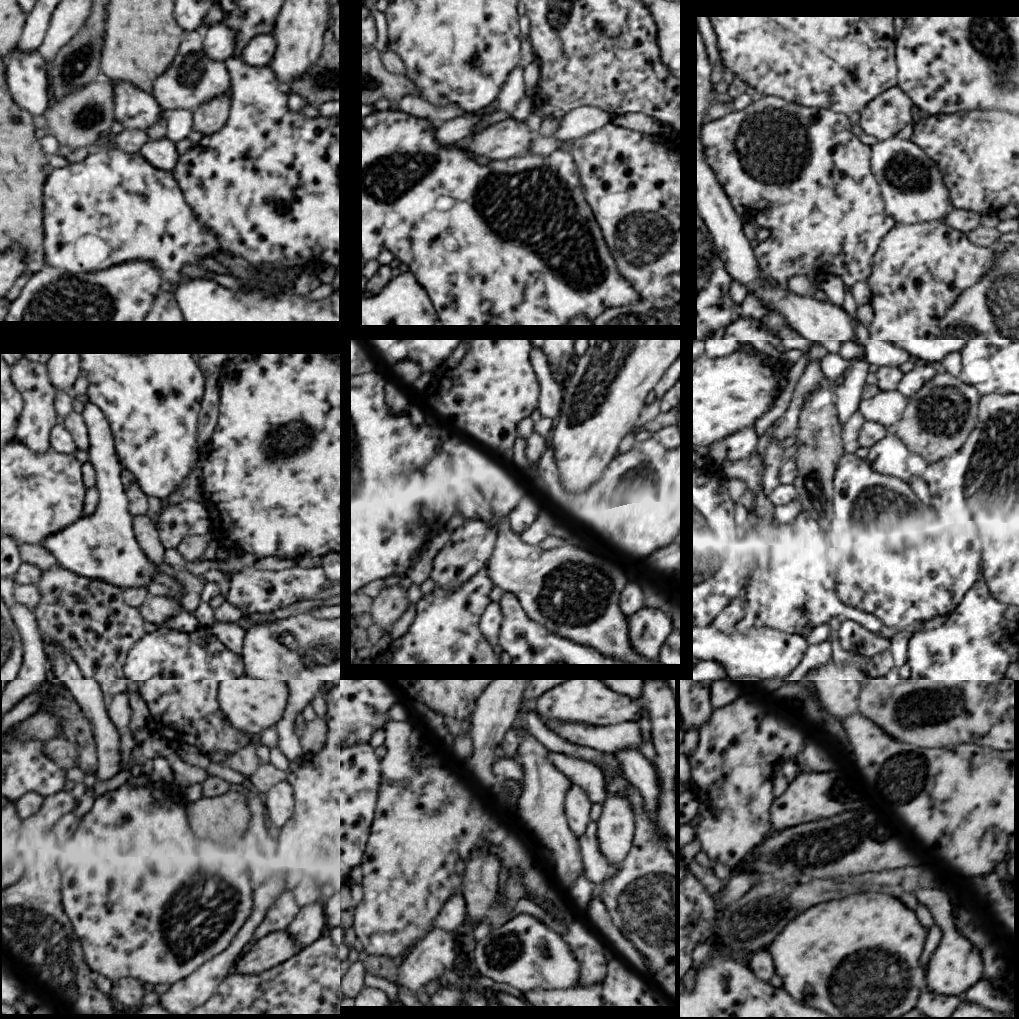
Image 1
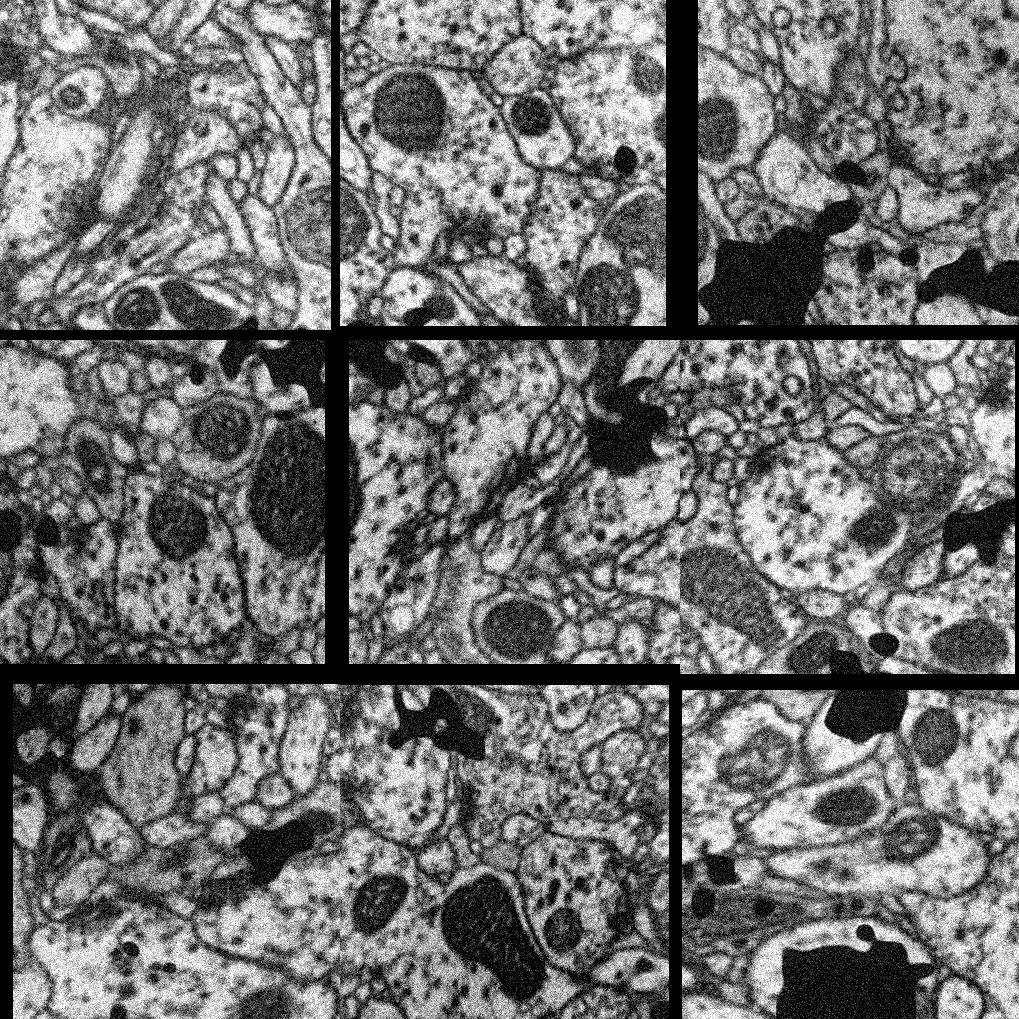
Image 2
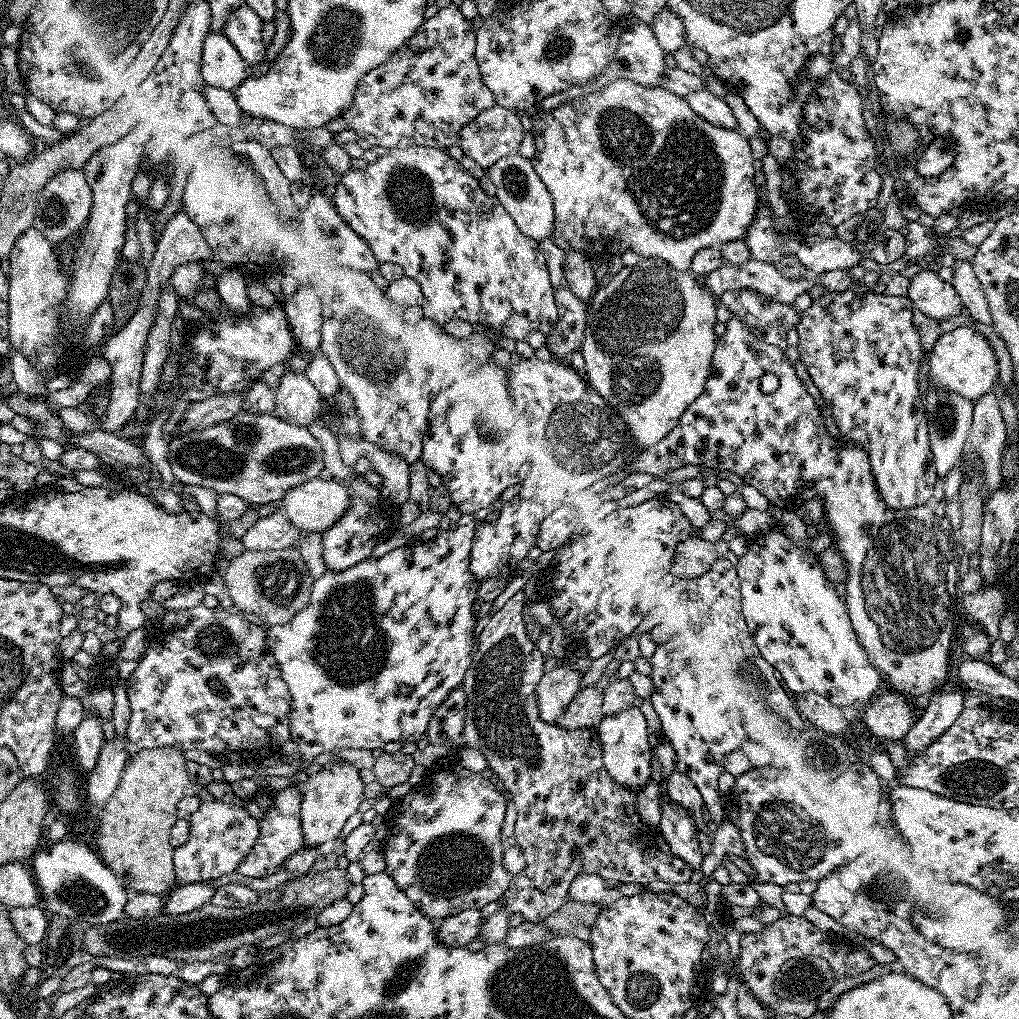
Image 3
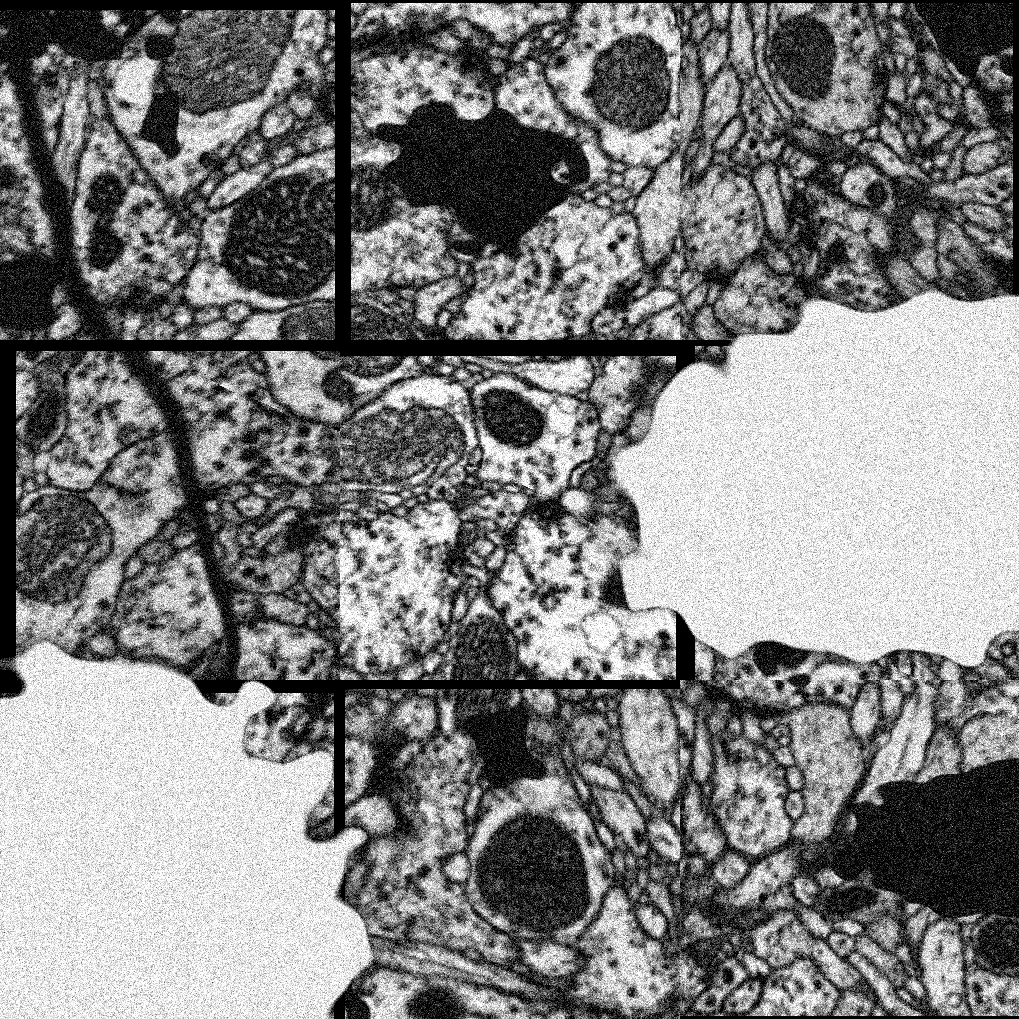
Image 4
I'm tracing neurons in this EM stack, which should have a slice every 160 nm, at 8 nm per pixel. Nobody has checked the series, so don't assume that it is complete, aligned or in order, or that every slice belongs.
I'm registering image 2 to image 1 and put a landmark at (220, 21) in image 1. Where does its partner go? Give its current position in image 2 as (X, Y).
(219, 765)

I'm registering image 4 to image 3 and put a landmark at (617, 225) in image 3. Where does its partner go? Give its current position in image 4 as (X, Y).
(373, 265)

